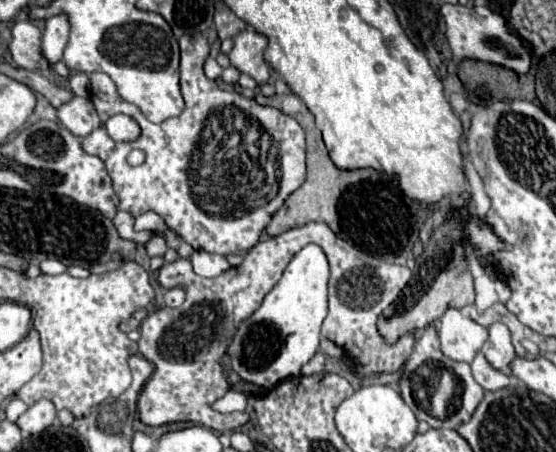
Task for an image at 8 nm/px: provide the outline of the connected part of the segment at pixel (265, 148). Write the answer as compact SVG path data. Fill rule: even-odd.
M201 33L183 35L179 39L179 47L181 93L185 101L185 109L181 111L181 115L155 125L139 111L137 105L127 103L119 97L111 77L107 77L105 73L91 73L91 101L99 119L107 121L117 113L125 113L141 125L141 137L135 143L117 143L107 135L105 127L99 127L89 133L81 141L81 145L87 153L101 157L101 161L105 163L113 181L113 189L119 197L119 209L131 213L133 217L139 217L145 211L159 213L165 219L167 227L193 249L203 249L207 253L223 257L231 253L245 253L253 245L257 245L271 217L305 181L305 133L293 117L281 113L279 109L261 107L255 103L255 99L241 97L239 93L221 91L215 81L207 79L203 73L203 63L209 57L209 41ZM131 149L141 149L145 153L145 161L139 167L131 167L127 163L127 155Z

